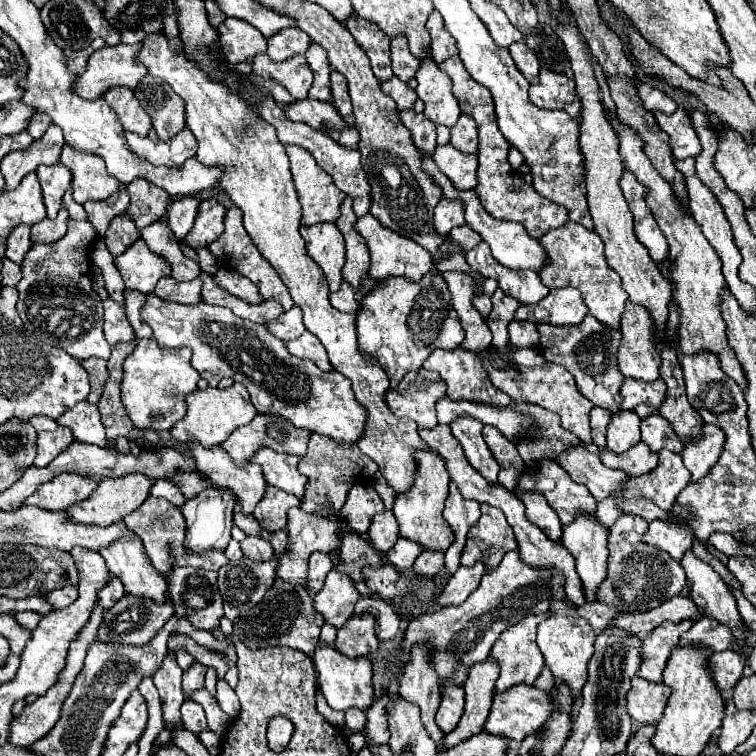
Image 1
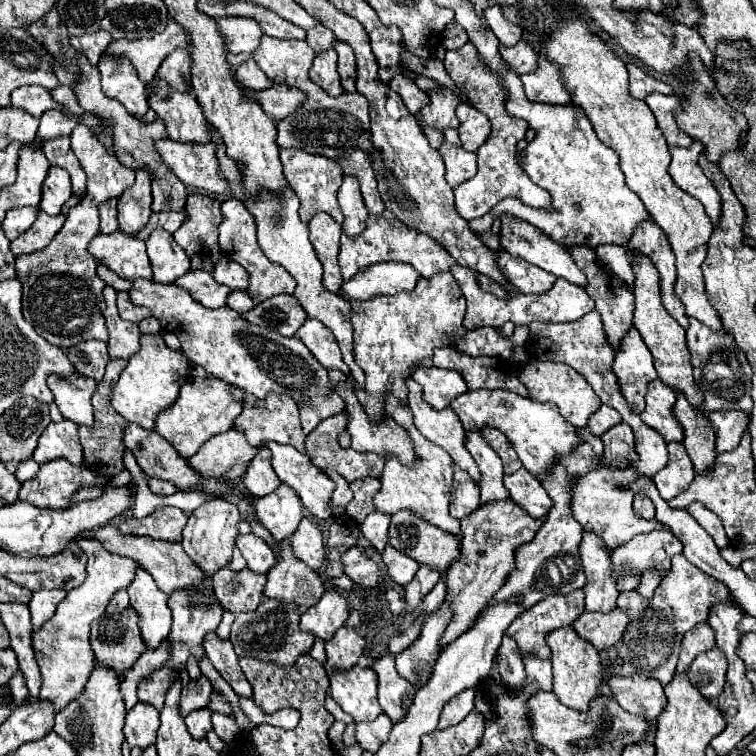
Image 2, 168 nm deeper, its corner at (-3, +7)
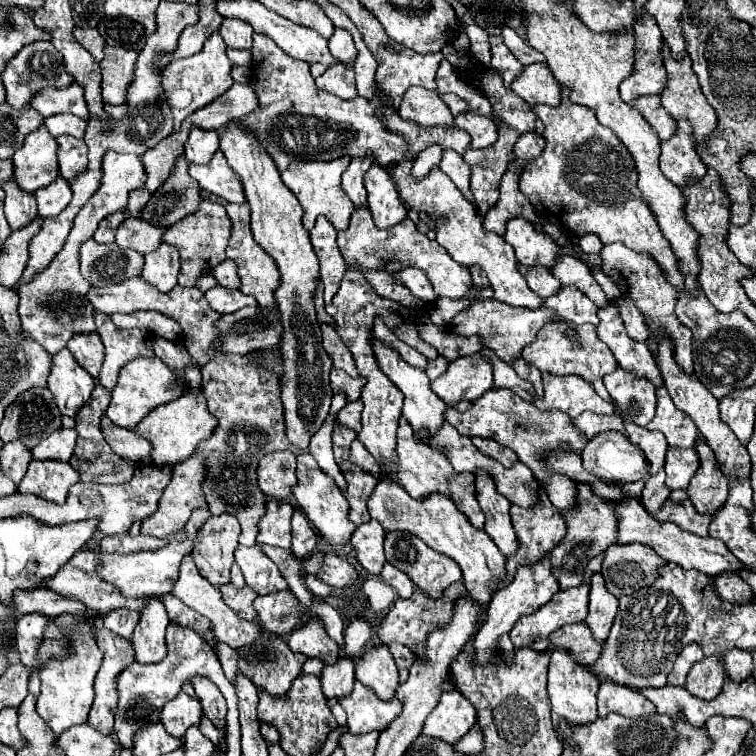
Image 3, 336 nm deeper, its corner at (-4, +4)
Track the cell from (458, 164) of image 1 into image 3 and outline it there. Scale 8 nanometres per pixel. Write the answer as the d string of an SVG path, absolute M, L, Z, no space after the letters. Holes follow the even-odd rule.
M450 149L444 151L442 161L440 161L440 169L454 181L454 185L462 191L462 195L474 203L472 191L468 187L468 181L470 181L470 165L466 165L466 161L456 151L450 151Z

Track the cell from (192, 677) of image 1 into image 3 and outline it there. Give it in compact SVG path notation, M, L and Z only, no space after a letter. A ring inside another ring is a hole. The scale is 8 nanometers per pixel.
M184 691L178 693L166 707L160 711L160 721L172 737L184 737L186 729L198 725L202 719L202 705L198 699L188 697Z

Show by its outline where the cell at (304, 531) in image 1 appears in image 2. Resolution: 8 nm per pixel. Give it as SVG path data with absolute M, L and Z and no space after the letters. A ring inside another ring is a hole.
M291 538L277 544L275 552L279 554L277 564L267 572L265 594L271 598L281 598L287 602L295 602L301 612L319 602L325 592L325 582L321 576L297 560Z

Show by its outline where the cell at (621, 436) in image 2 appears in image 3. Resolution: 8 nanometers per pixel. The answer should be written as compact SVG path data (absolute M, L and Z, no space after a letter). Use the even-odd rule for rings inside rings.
M618 431L590 439L582 449L582 463L588 473L610 485L634 483L648 477L646 457Z

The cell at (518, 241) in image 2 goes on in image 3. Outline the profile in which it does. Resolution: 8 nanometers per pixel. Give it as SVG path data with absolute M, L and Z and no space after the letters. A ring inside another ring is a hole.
M562 255L550 271L552 271L554 277L560 279L562 285L574 285L574 287L578 287L598 307L606 307L608 305L608 299L606 299L604 291L600 289L600 285L592 277L592 271L580 259L570 257L570 255Z

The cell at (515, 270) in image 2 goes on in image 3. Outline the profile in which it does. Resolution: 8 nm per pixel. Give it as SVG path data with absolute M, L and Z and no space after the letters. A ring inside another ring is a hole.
M520 265L520 273L526 275L528 287L530 287L538 297L542 297L542 299L546 299L546 297L558 293L560 287L562 287L562 283L560 283L560 281L550 273L550 269L546 269L546 267L538 267L538 265L536 265L536 267L526 267L526 269L524 269L524 265Z

